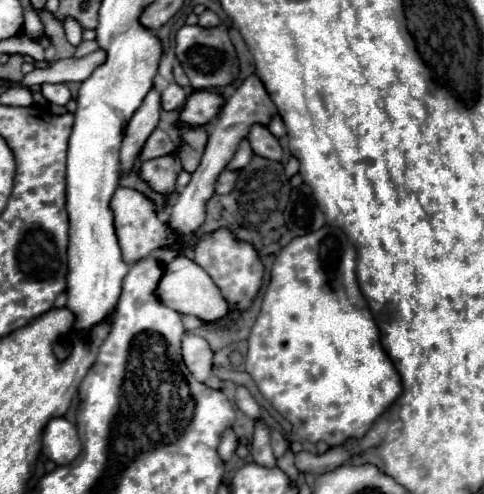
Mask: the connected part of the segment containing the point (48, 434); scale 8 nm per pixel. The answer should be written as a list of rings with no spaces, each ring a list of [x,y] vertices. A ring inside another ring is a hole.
[[[66,418],[50,420],[44,430],[44,452],[60,466],[70,464],[82,452],[76,426]]]

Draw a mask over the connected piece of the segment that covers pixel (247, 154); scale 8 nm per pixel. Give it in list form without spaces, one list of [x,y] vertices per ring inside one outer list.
[[[242,140],[242,144],[240,144],[238,152],[234,154],[234,158],[230,160],[228,168],[230,168],[230,170],[240,170],[240,168],[244,168],[244,166],[252,160],[252,156],[254,156],[254,152],[252,152],[250,142],[248,142],[248,140]]]

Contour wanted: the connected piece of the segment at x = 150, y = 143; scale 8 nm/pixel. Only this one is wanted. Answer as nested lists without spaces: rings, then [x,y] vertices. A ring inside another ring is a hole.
[[[158,124],[158,128],[148,136],[142,152],[140,152],[140,160],[150,160],[150,158],[158,158],[158,156],[164,156],[164,154],[172,154],[176,148],[174,140],[172,140],[172,132],[174,132],[174,126],[172,124]]]

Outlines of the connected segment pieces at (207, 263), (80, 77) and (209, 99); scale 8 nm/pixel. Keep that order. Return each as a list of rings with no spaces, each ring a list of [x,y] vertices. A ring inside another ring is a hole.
[[[214,232],[212,236],[200,238],[194,244],[194,262],[210,274],[214,284],[222,290],[224,298],[236,310],[246,310],[262,284],[264,266],[260,264],[256,250],[250,244],[240,244],[232,240],[230,232]]]
[[[106,50],[90,52],[84,58],[66,58],[54,62],[50,68],[40,70],[24,76],[24,86],[40,86],[44,82],[84,82],[98,66],[106,62]]]
[[[194,90],[186,98],[186,104],[180,108],[180,124],[188,128],[204,126],[216,118],[216,108],[220,112],[222,104],[224,104],[222,94],[212,90]]]

